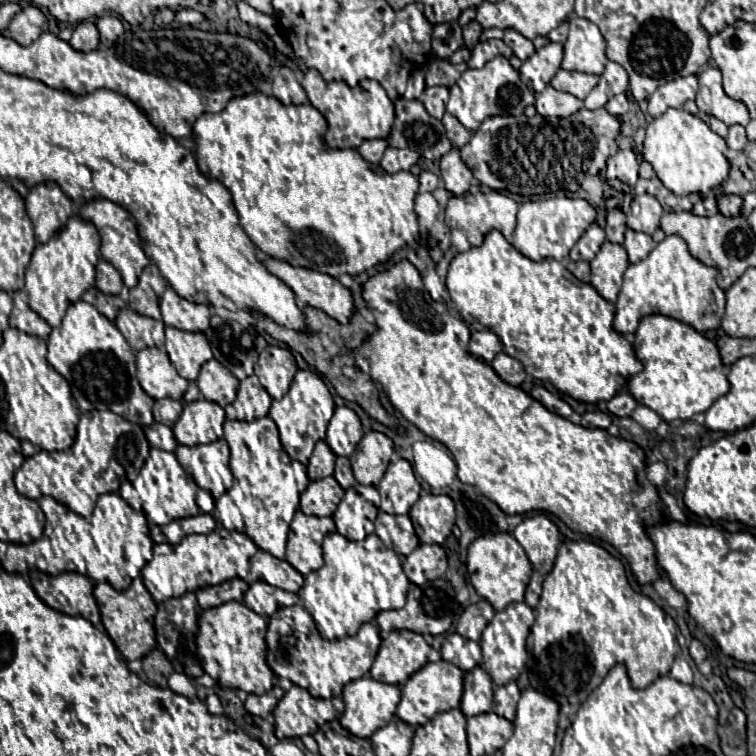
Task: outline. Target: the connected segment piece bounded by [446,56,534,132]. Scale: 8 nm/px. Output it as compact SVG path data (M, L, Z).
M496 56L484 64L480 70L466 70L458 82L450 88L450 100L446 104L446 110L456 116L464 128L474 132L480 128L480 124L490 116L520 116L524 114L524 108L534 104L534 94L528 90L528 86L520 80L518 70L510 66L510 62L504 56Z

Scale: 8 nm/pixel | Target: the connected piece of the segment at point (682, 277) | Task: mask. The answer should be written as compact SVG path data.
M680 236L664 238L642 262L630 264L624 272L624 284L616 302L614 330L620 334L636 332L638 322L648 314L664 314L680 320L698 332L716 330L724 316L724 290L716 284L716 270L700 264Z

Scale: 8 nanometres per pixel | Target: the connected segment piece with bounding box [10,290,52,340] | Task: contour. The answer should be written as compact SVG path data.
M14 292L14 308L12 308L12 314L10 314L10 326L12 328L18 328L30 336L38 336L42 340L48 338L50 334L50 326L34 312L28 308L28 302L26 302L26 294L24 292Z

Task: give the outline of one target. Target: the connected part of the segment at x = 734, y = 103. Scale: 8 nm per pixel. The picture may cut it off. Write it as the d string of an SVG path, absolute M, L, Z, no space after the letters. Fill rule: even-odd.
M710 66L706 72L698 76L698 80L700 80L700 88L696 94L696 104L700 112L716 116L726 126L732 126L732 124L746 126L750 122L746 104L726 96L726 92L722 90L722 76L718 68Z

